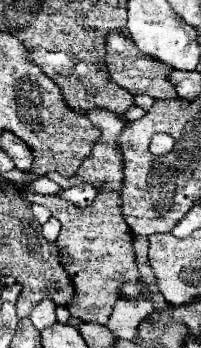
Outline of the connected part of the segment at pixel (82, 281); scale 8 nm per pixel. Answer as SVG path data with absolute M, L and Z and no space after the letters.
M26 192L26 198L32 204L46 206L62 224L56 240L60 262L76 286L76 296L68 304L70 314L84 322L106 324L116 300L120 298L120 288L124 284L140 284L134 258L134 234L122 218L120 192L100 192L94 204L84 210L56 196Z

